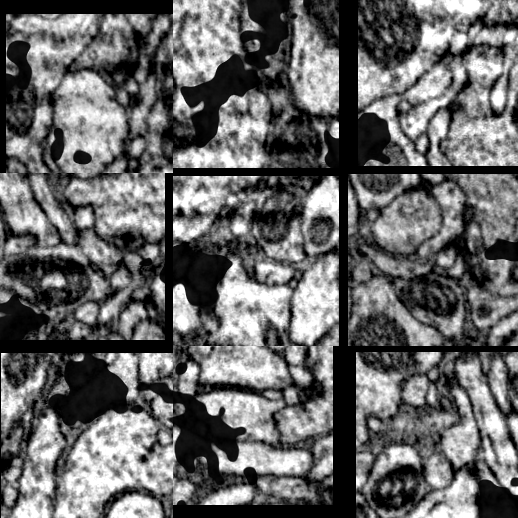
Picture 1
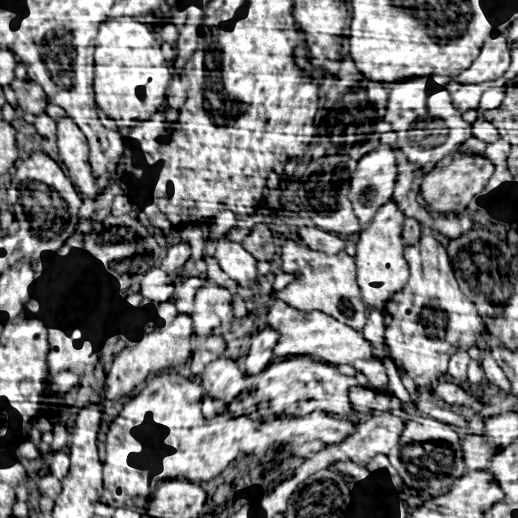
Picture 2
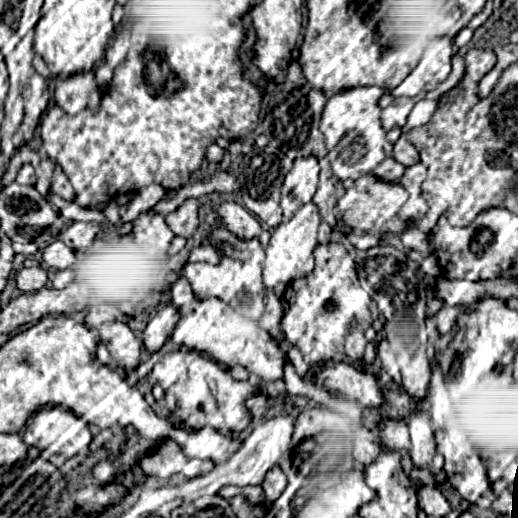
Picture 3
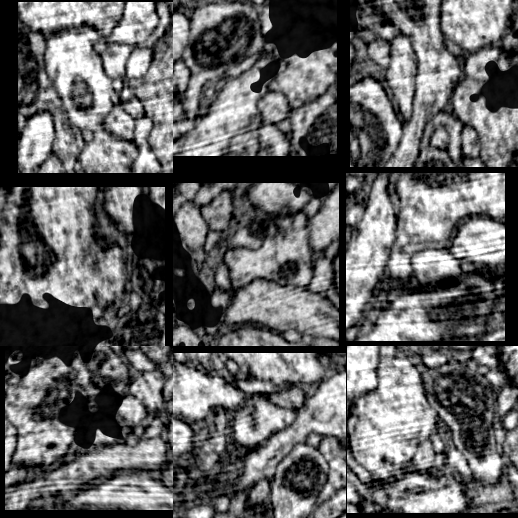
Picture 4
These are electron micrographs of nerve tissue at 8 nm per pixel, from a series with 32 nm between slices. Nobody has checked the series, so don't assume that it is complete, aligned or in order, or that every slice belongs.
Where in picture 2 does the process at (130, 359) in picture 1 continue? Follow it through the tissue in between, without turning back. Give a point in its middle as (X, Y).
(173, 348)

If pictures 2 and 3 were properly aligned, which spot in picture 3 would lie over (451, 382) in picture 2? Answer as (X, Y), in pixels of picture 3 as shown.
(346, 365)

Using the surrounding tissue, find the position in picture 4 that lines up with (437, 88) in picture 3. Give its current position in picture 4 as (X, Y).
(146, 36)

